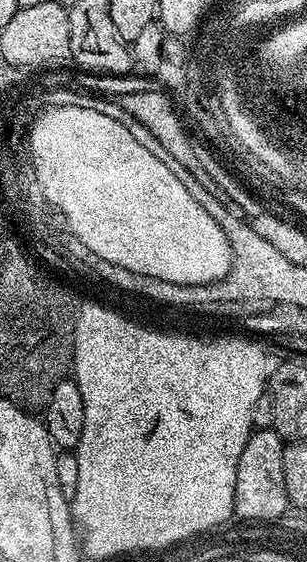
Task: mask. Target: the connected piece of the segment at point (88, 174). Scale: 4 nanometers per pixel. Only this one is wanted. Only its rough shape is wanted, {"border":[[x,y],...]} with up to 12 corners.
{"border":[[52,105],[29,125],[76,235],[171,281],[227,241],[130,129]]}

